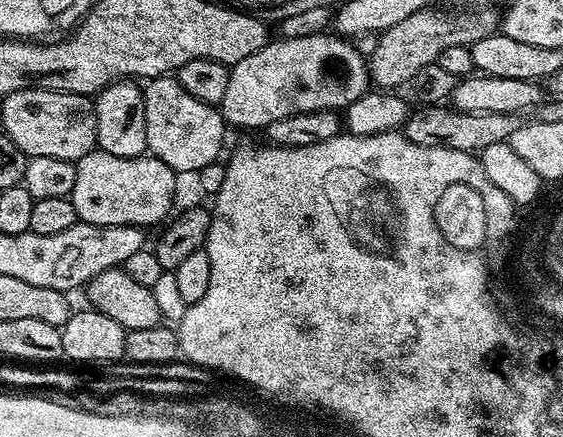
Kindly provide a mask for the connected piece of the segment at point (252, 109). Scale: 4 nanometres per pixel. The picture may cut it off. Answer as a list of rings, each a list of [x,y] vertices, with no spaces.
[[[333,32],[298,39],[278,37],[231,67],[219,109],[226,127],[260,131],[287,116],[320,110],[344,111],[370,90],[366,55],[348,37]]]

